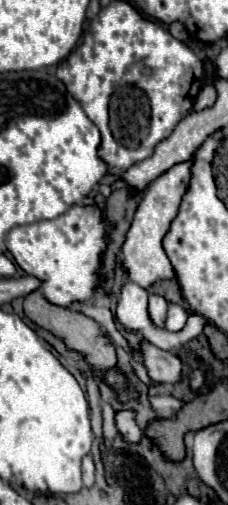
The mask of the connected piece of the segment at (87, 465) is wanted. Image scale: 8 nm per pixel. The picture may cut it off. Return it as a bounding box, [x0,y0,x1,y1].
[82,456,94,486]

